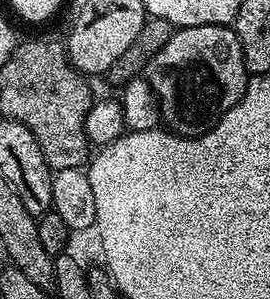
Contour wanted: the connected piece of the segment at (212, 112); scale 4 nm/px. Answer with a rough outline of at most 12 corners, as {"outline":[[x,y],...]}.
{"outline":[[233,26],[175,30],[148,78],[173,134],[195,139],[240,101]]}

